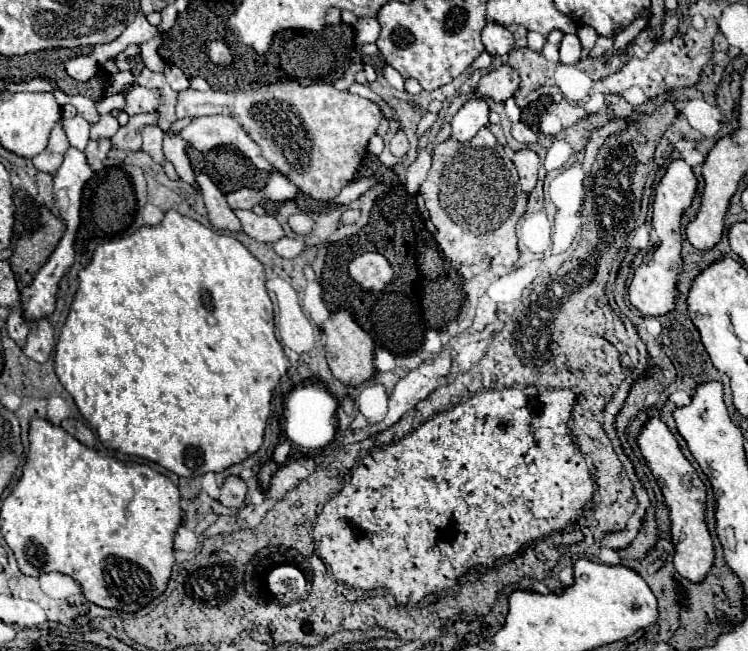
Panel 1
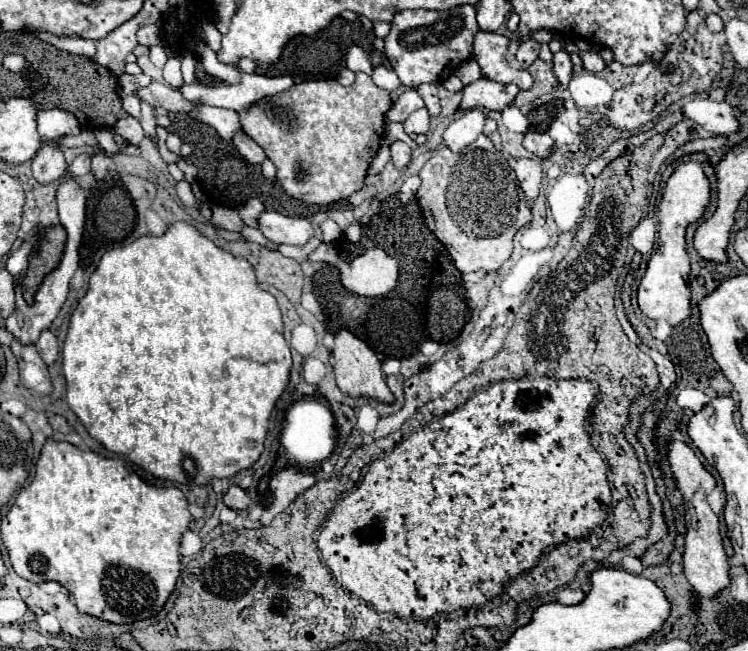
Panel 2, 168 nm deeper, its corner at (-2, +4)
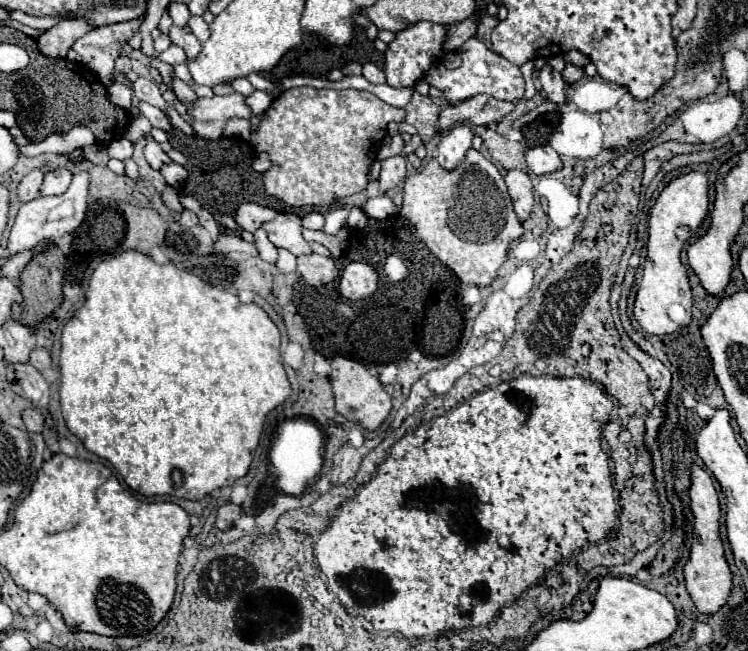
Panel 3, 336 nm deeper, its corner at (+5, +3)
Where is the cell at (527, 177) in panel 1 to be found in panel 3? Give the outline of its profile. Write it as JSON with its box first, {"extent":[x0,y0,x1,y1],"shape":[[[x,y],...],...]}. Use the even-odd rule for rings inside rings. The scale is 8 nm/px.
{"extent":[504,169,534,221],"shape":[[[512,169],[506,173],[504,181],[508,187],[508,195],[512,199],[512,205],[514,205],[514,213],[518,215],[520,221],[526,221],[534,207],[534,189],[532,189],[532,181],[528,173]]]}

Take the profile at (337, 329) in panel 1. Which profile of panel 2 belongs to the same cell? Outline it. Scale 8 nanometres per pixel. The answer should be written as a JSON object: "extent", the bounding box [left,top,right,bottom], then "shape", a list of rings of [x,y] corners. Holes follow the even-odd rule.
{"extent":[331,328,393,402],"shape":[[[341,328],[335,334],[335,346],[333,346],[331,358],[333,358],[337,386],[343,394],[347,394],[351,398],[371,396],[371,398],[377,398],[381,402],[393,402],[393,394],[385,384],[385,378],[381,372],[381,362],[379,362],[377,354],[363,340],[359,340],[355,334],[351,334],[347,328]]]}

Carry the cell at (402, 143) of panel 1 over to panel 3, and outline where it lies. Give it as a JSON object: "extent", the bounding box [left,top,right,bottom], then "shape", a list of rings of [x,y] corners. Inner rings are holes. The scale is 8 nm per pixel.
{"extent":[378,155,406,195],"shape":[[[400,155],[382,161],[382,171],[378,179],[380,191],[386,195],[388,191],[396,189],[404,181],[404,177],[406,177],[406,161]]]}

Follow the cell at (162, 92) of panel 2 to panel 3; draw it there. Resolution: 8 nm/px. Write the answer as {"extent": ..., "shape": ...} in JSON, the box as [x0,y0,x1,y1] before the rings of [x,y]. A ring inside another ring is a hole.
{"extent":[190,93,252,139],"shape":[[[232,93],[226,97],[214,95],[212,99],[198,99],[190,105],[190,113],[194,115],[194,131],[202,139],[220,139],[226,127],[226,121],[232,117],[250,119],[252,109],[246,105],[246,97],[240,93]]]}

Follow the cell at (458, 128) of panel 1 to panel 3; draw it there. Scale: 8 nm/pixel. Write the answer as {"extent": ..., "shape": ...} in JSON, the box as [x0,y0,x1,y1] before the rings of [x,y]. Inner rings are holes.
{"extent":[434,125,472,169],"shape":[[[456,125],[452,127],[448,133],[442,135],[438,147],[436,147],[436,155],[434,159],[446,169],[454,169],[456,165],[460,165],[460,161],[466,157],[470,145],[472,145],[472,131],[466,125]]]}

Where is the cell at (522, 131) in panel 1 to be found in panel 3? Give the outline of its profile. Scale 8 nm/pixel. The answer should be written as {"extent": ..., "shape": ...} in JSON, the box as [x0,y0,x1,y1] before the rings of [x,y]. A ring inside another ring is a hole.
{"extent":[526,145,562,175],"shape":[[[538,145],[534,149],[528,149],[526,163],[534,175],[546,175],[546,173],[554,173],[562,169],[562,161],[550,145]]]}

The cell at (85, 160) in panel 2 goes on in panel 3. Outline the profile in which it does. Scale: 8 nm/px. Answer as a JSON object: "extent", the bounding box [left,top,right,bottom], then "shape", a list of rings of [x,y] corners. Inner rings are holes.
{"extent":[40,169,72,195],"shape":[[[56,169],[44,175],[44,183],[40,195],[62,195],[72,181],[72,173],[68,169]]]}

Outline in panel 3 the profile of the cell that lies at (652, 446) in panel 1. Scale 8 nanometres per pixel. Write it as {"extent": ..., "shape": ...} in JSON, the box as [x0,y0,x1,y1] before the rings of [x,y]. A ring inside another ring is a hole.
{"extent":[684,465,732,615],"shape":[[[692,465],[690,499],[692,499],[692,513],[696,517],[696,523],[694,523],[694,541],[692,541],[690,561],[684,567],[686,589],[688,589],[696,609],[704,615],[712,615],[726,603],[726,599],[732,591],[732,573],[726,563],[724,547],[722,547],[722,539],[720,539],[720,515],[722,515],[720,501],[718,501],[712,477],[698,465]]]}

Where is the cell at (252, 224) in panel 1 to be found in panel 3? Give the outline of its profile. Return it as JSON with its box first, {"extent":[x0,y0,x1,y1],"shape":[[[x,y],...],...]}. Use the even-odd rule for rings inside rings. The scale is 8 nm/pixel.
{"extent":[264,213,312,255],"shape":[[[280,213],[270,223],[264,223],[264,229],[268,233],[268,239],[282,249],[288,249],[294,255],[308,255],[312,253],[308,241],[302,237],[302,223],[298,215],[292,213]]]}

